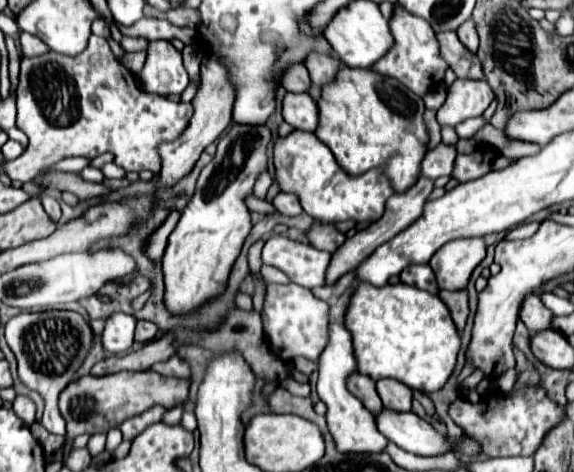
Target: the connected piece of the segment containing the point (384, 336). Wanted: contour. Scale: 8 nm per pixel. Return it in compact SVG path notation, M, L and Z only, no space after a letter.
M360 282L356 290L352 290L350 306L346 310L346 330L352 336L354 342L354 358L358 372L370 376L372 380L382 378L394 378L406 384L412 390L426 390L434 392L444 386L448 376L454 370L456 356L460 350L460 334L454 330L454 322L450 318L450 312L446 304L430 292L418 290L414 286L400 284L386 284L386 286L372 286L370 282Z

